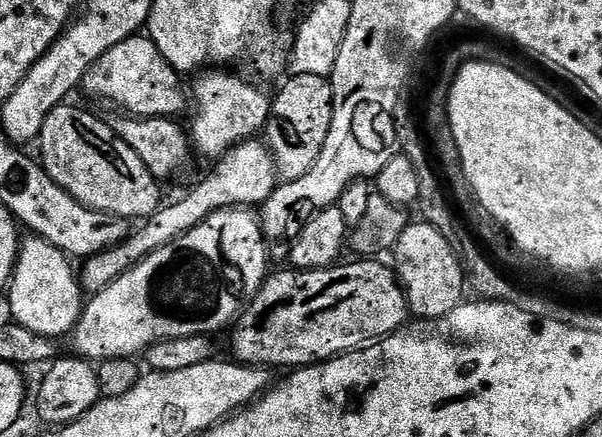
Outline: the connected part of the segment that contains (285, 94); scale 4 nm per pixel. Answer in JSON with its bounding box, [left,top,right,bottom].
[266,76,332,181]

